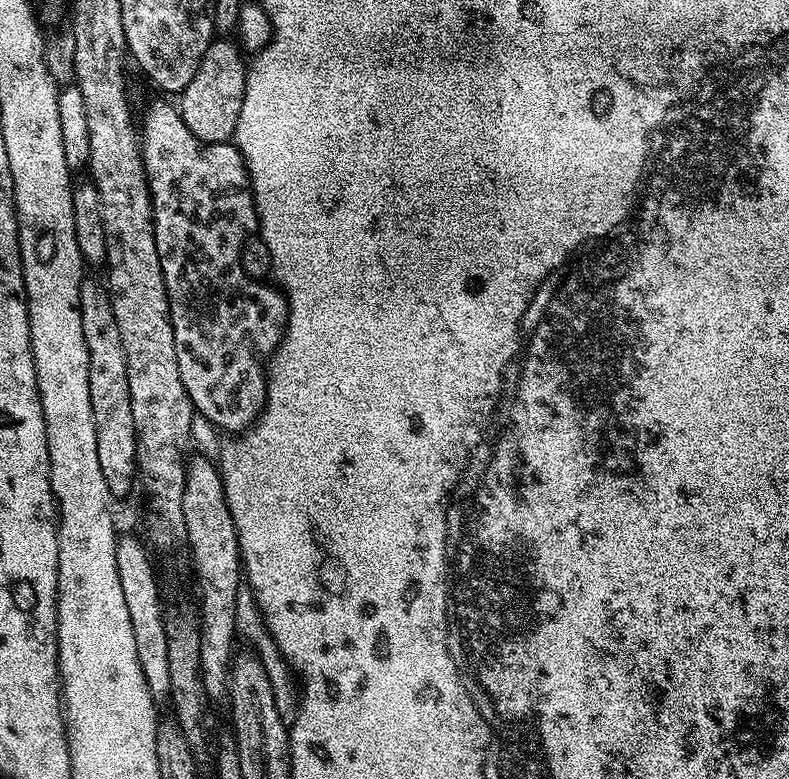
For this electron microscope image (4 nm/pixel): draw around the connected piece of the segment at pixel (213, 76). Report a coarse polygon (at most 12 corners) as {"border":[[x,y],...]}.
{"border":[[208,45],[179,93],[182,122],[205,144],[236,135],[246,60]]}

